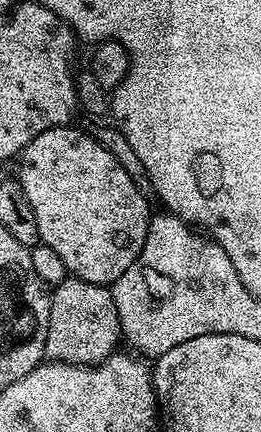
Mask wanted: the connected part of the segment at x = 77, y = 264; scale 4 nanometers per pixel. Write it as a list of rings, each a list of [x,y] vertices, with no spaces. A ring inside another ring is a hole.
[[[76,125],[46,129],[24,147],[19,163],[18,178],[26,193],[26,201],[30,201],[30,209],[34,209],[40,242],[50,245],[50,249],[62,257],[69,276],[111,285],[130,269],[130,265],[134,265],[148,232],[150,210],[144,200],[145,192],[95,137],[79,131]]]

